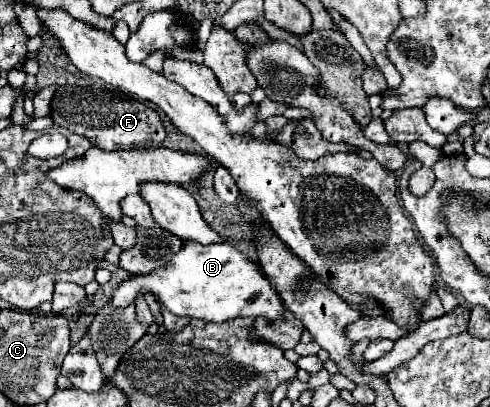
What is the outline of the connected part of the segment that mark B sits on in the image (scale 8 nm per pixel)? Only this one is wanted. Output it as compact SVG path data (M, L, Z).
M186 244L164 268L148 274L148 276L136 276L120 284L120 288L114 292L112 304L114 308L124 308L130 302L134 302L138 290L146 292L150 290L154 296L158 296L166 308L178 316L190 316L190 318L202 318L208 322L224 322L236 316L262 316L268 322L276 322L284 316L286 308L280 300L280 294L272 288L266 274L248 260L238 248L230 244Z

